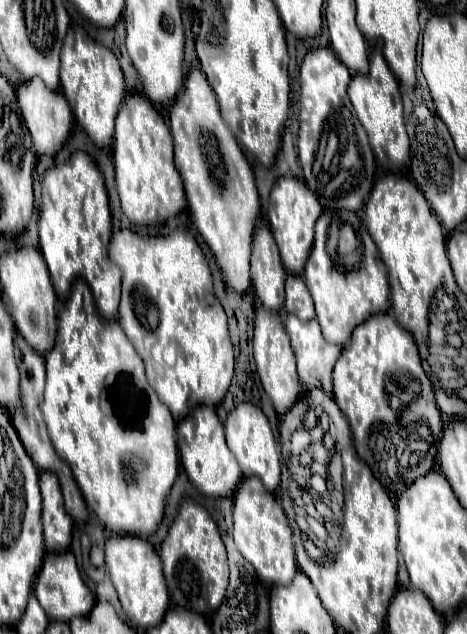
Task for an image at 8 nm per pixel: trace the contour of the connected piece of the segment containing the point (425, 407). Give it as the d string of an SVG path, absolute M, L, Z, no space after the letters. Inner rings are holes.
M372 314L366 322L354 328L350 344L344 346L334 366L332 380L334 398L350 422L358 456L374 470L374 476L392 492L392 496L396 496L408 482L434 468L444 422L436 406L432 382L422 368L414 336L402 330L390 314Z

